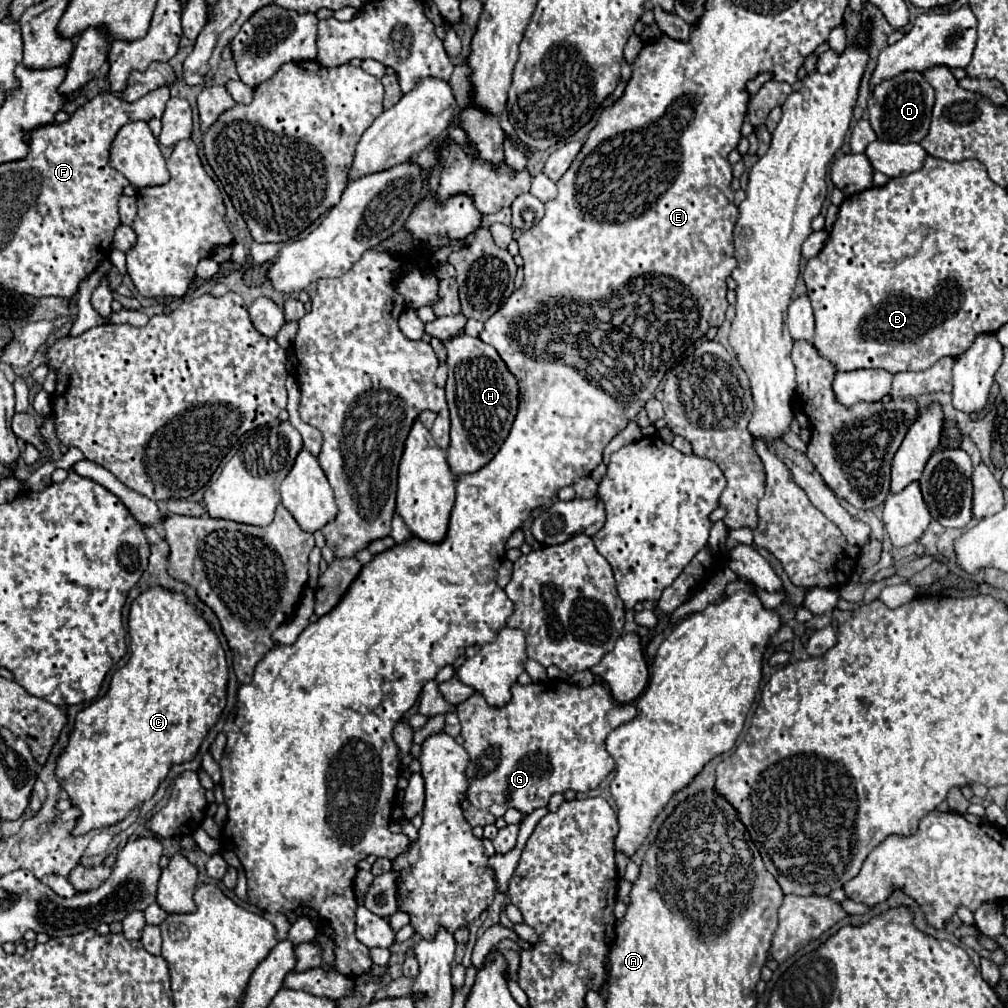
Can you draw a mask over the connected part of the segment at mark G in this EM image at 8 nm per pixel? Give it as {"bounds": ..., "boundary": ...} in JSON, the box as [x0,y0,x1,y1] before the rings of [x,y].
{"bounds":[458,681,636,827],"boundary":[[[566,681],[530,685],[514,683],[510,691],[512,699],[504,707],[488,705],[482,693],[474,693],[470,699],[458,705],[458,719],[462,725],[460,735],[464,739],[464,749],[470,755],[468,799],[472,805],[464,817],[472,827],[484,827],[500,817],[500,813],[494,813],[492,805],[484,803],[484,795],[490,795],[502,811],[514,807],[522,815],[530,815],[534,809],[546,807],[554,793],[564,793],[568,789],[586,793],[596,789],[600,781],[614,769],[614,759],[606,751],[606,737],[610,729],[616,729],[618,725],[636,717],[636,707],[632,703],[614,701],[612,693],[602,683],[594,683],[590,687],[578,687]]]}

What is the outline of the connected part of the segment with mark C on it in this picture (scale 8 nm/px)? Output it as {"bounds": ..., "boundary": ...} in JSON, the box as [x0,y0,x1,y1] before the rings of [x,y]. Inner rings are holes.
{"bounds":[54,587,228,835],"boundary":[[[162,587],[140,593],[130,607],[128,635],[128,663],[112,675],[106,695],[76,715],[68,745],[58,755],[60,765],[56,765],[54,771],[56,779],[70,795],[72,805],[80,809],[72,835],[84,835],[92,829],[116,825],[126,819],[136,805],[148,801],[174,763],[190,761],[196,755],[202,739],[218,721],[226,705],[228,665],[224,649],[198,609],[186,603],[184,595],[170,593]],[[210,697],[216,697],[218,703],[212,705]]]}

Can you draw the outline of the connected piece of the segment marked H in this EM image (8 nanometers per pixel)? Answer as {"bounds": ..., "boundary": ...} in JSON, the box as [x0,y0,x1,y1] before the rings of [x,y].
{"bounds":[446,333,520,473],"boundary":[[[460,333],[446,345],[448,351],[448,381],[446,399],[450,409],[450,447],[448,465],[452,473],[474,473],[486,465],[502,447],[518,413],[520,391],[518,379],[508,371],[498,351],[478,337]]]}

